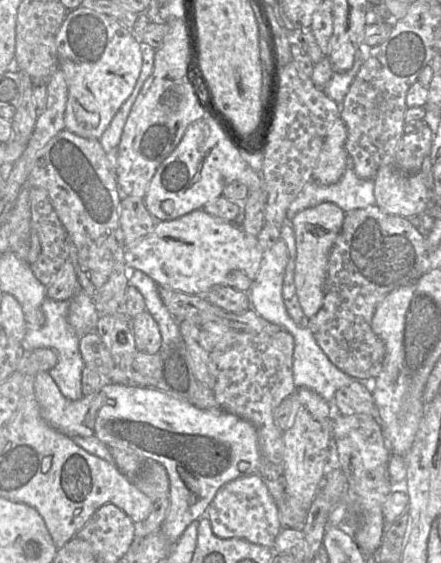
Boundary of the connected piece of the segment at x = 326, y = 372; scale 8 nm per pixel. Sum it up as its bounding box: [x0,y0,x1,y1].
[272,242,356,402]

